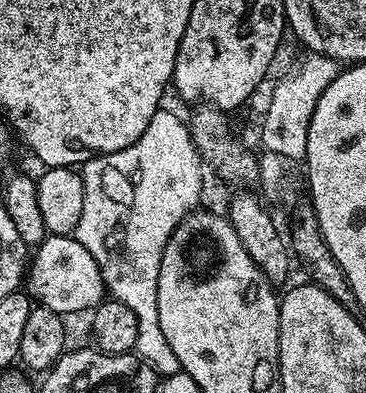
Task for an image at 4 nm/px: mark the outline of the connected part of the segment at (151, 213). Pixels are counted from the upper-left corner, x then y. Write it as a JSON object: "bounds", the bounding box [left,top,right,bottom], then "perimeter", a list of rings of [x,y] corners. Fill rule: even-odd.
{"bounds":[73,107,202,377],"perimeter":[[[160,107],[153,119],[149,119],[149,127],[145,127],[137,143],[121,151],[101,153],[83,162],[81,166],[85,201],[81,203],[81,219],[77,219],[73,235],[81,247],[85,247],[85,251],[97,259],[106,292],[114,300],[125,303],[125,307],[137,315],[137,343],[134,352],[153,366],[156,374],[163,377],[180,372],[180,368],[177,355],[173,355],[173,347],[169,347],[165,335],[161,335],[161,319],[157,319],[157,279],[161,275],[161,255],[171,232],[179,226],[183,217],[200,204],[202,171],[201,158],[195,150],[188,122],[170,113],[167,107]]]}

